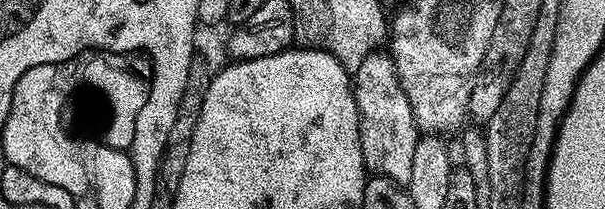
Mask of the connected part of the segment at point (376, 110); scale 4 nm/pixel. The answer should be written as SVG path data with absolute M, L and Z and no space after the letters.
M375 53L365 58L352 72L352 90L360 121L360 149L367 172L399 185L409 185L412 157L416 153L420 132L389 54Z

